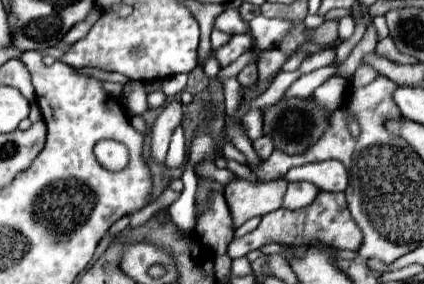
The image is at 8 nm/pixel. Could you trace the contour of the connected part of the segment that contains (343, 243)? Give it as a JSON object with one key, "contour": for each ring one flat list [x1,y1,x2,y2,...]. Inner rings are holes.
{"contour":[[320,191,320,195,308,207,302,207,302,209,296,209,296,211,278,209,274,213,264,215,262,221,260,221,260,225,252,233,244,235,242,239,234,239,230,243,228,257,230,259,242,257,242,255,254,251,254,249,258,249,262,245,268,245,268,243,308,245,314,239,324,241,328,245,334,245,338,249,352,249,352,251,356,251,360,247,360,243,362,243,362,231,356,225,356,221,350,217,344,193,326,193,326,191]]}

